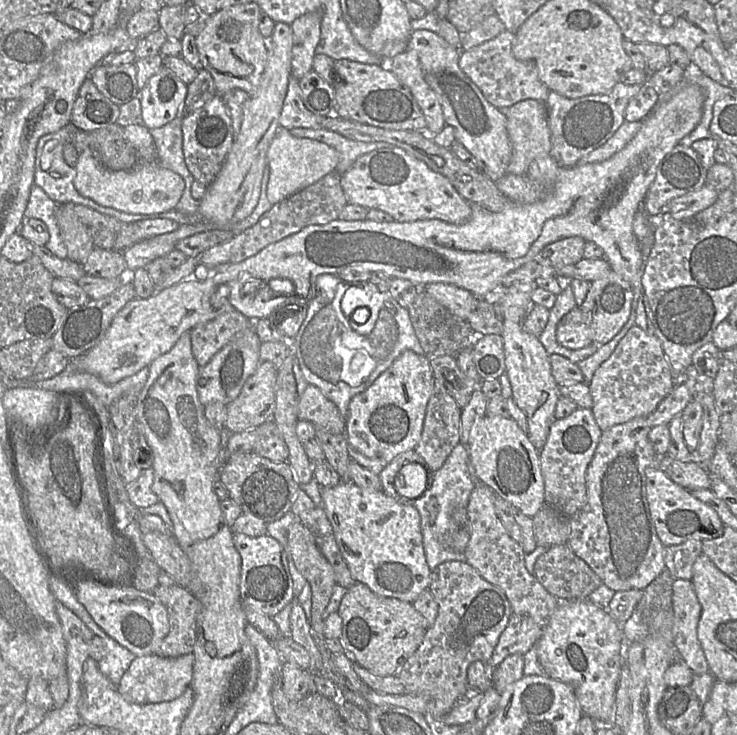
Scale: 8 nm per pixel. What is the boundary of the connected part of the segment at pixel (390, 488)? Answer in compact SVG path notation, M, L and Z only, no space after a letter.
M415 449L408 450L397 455L390 463L388 463L383 470L378 474L379 479L382 483L382 490L390 497L400 503L415 504L415 499L409 499L401 496L395 488L395 477L400 469L408 463L419 463L428 470L428 487L432 484L434 479L434 471L428 469L425 460L416 453Z

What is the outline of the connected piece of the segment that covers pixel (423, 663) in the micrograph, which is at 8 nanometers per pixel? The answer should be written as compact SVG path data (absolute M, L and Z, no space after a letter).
M451 560L438 565L431 572L429 590L438 604L437 617L426 631L419 648L396 675L405 687L405 694L424 699L427 717L442 718L465 698L470 688L467 680L469 665L475 661L486 663L491 658L499 637L508 624L512 610L505 593L486 581L466 561Z

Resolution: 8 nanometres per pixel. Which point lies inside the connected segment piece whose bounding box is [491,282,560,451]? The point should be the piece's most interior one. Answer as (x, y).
(534, 389)

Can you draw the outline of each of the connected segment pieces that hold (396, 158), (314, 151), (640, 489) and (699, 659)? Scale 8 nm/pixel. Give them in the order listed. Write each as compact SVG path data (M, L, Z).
M385 147L360 156L341 177L341 187L347 202L367 209L379 209L397 222L439 219L444 222L462 225L471 217L472 205L467 202L442 174L431 170L423 161L399 147Z
M279 128L267 151L267 199L274 205L288 198L336 170L338 162L339 153L331 146L318 140L295 137L289 130Z
M646 416L636 417L602 432L595 453L586 470L587 499L585 505L570 518L567 544L611 590L644 590L665 569L664 549L651 519L646 497L645 470L657 466L659 455L649 441L651 427Z
M673 579L673 641L680 658L694 674L709 672L709 666L697 637L697 627L701 616L701 604L691 580Z

